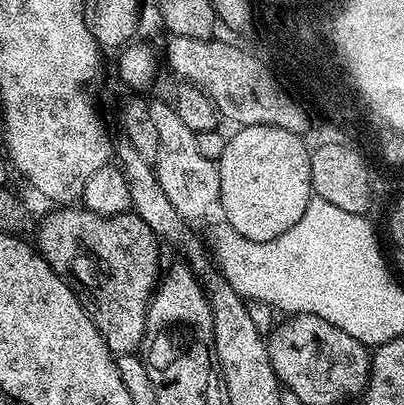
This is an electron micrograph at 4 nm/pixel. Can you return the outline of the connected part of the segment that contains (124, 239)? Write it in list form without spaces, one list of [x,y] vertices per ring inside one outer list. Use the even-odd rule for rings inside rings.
[[[61,206],[35,228],[35,247],[46,262],[58,272],[69,289],[79,298],[83,310],[95,322],[109,351],[136,353],[145,337],[145,312],[162,275],[161,248],[158,233],[137,217],[136,212],[119,213],[117,216],[100,216],[84,206]]]

